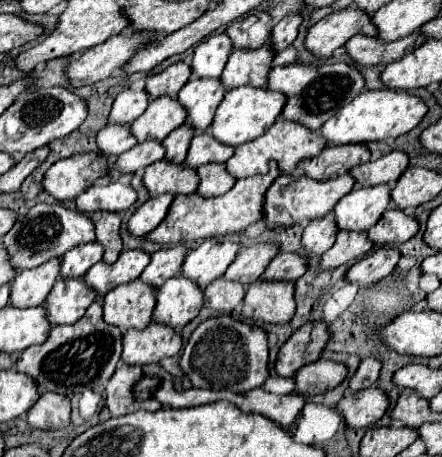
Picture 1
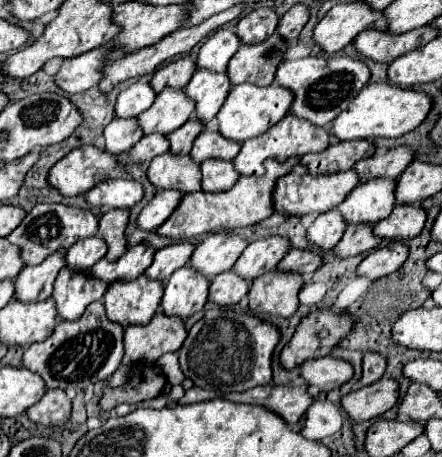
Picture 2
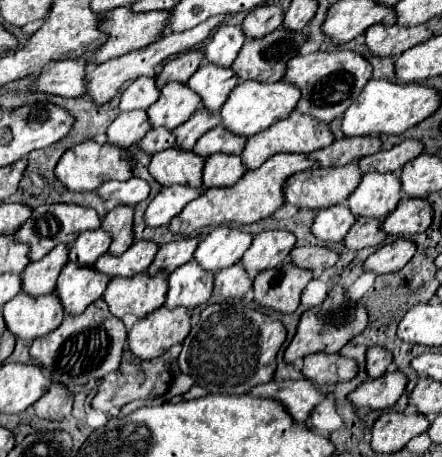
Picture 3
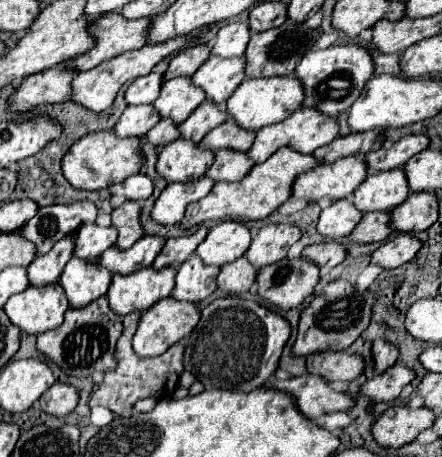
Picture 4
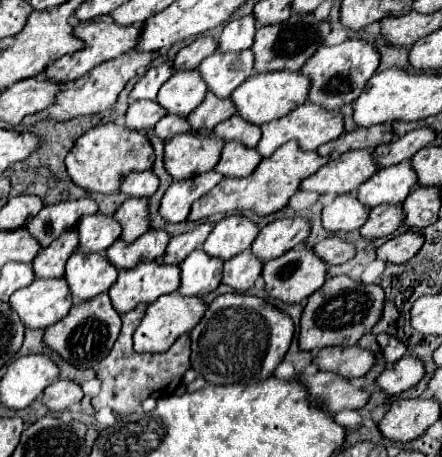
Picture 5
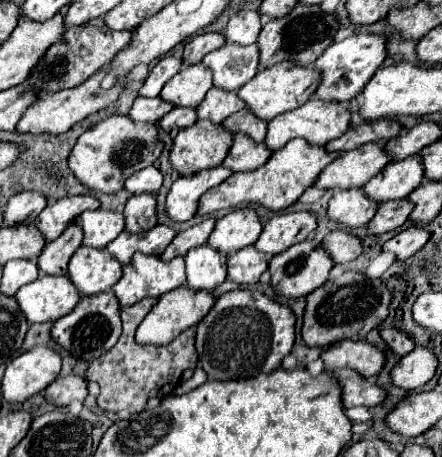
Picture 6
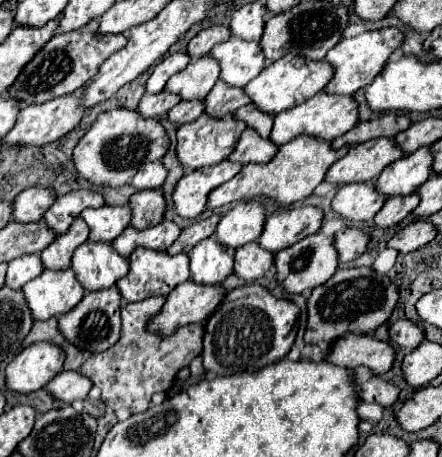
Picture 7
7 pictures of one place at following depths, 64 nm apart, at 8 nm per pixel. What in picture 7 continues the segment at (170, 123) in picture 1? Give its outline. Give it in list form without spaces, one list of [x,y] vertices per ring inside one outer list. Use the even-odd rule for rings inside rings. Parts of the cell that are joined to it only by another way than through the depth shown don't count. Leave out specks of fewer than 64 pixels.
[[[204,56],[198,60],[190,60],[190,64],[174,74],[166,88],[172,94],[178,94],[182,100],[204,100],[206,94],[212,90],[220,74],[220,68],[212,56]]]

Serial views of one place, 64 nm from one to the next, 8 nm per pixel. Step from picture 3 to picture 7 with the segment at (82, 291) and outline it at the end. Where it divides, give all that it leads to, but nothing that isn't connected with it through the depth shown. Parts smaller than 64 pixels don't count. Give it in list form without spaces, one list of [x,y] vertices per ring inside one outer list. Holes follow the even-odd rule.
[[[84,242],[76,248],[70,266],[86,292],[96,292],[114,286],[128,272],[124,260],[108,242]]]

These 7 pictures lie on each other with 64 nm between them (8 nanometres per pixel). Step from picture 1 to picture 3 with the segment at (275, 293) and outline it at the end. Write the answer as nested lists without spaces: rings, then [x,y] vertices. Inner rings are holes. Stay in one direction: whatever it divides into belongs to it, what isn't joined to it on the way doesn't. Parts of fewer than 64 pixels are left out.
[[[290,262],[280,264],[272,270],[258,272],[252,286],[254,302],[260,308],[270,308],[282,314],[292,314],[298,308],[300,294],[310,280],[312,280],[310,270],[302,270]]]

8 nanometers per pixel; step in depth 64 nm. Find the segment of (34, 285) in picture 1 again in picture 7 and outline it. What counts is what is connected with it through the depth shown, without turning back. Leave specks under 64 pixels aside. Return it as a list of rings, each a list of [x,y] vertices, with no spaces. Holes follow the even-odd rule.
[[[76,218],[72,222],[72,226],[68,228],[66,234],[58,236],[42,254],[42,264],[44,264],[44,270],[66,270],[70,268],[70,258],[74,254],[74,250],[86,242],[88,238],[88,226],[82,218]]]

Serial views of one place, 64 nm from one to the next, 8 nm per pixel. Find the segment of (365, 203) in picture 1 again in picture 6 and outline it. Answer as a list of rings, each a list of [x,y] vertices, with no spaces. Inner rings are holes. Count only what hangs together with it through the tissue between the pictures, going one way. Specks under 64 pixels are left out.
[[[412,156],[400,162],[390,162],[380,174],[376,174],[362,190],[374,202],[404,200],[422,182],[420,156]]]

